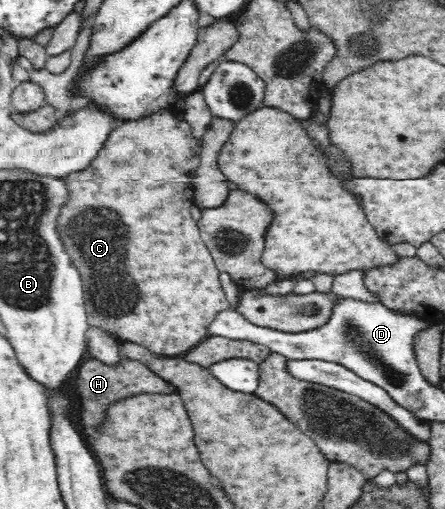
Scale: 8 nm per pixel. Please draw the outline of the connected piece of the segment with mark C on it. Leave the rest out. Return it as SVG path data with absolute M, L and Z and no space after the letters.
M172 107L164 108L160 112L152 112L150 117L145 117L140 121L120 123L110 132L102 150L98 156L90 162L85 169L70 173L66 180L68 189L67 201L61 208L61 214L57 216L57 233L61 236L62 244L66 251L70 253L70 263L78 269L85 291L85 304L87 319L90 327L98 327L106 331L111 337L119 342L132 342L143 345L150 352L166 357L182 356L183 353L195 347L200 341L207 337L207 328L214 320L214 317L222 311L230 309L230 303L224 295L222 284L220 283L220 273L215 261L200 236L200 229L197 222L190 213L192 206L192 188L186 184L192 184L196 176L197 166L201 164L201 141L194 139L192 127L184 121L180 113L175 112Z

